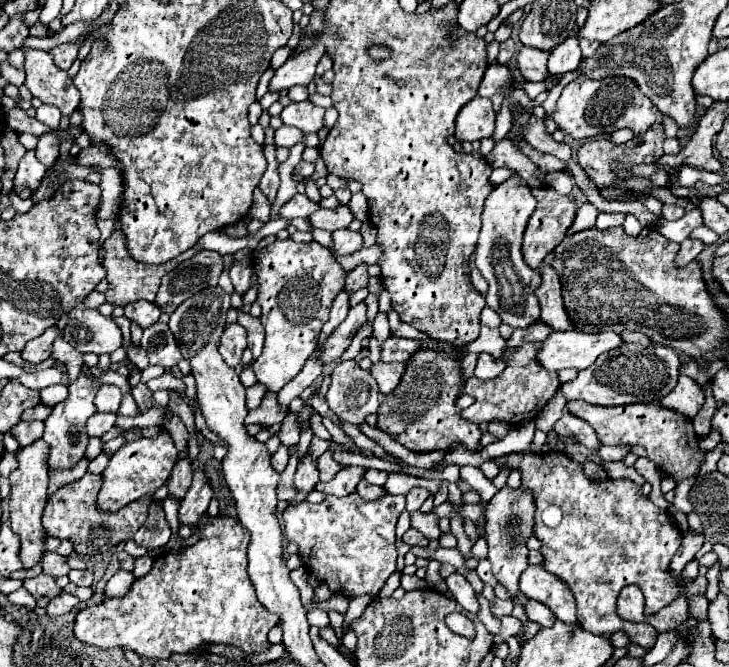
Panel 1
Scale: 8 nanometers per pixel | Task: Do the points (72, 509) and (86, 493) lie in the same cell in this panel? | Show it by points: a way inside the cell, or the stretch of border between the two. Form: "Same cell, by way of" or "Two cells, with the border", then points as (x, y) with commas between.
Same cell, by way of (73, 497)

